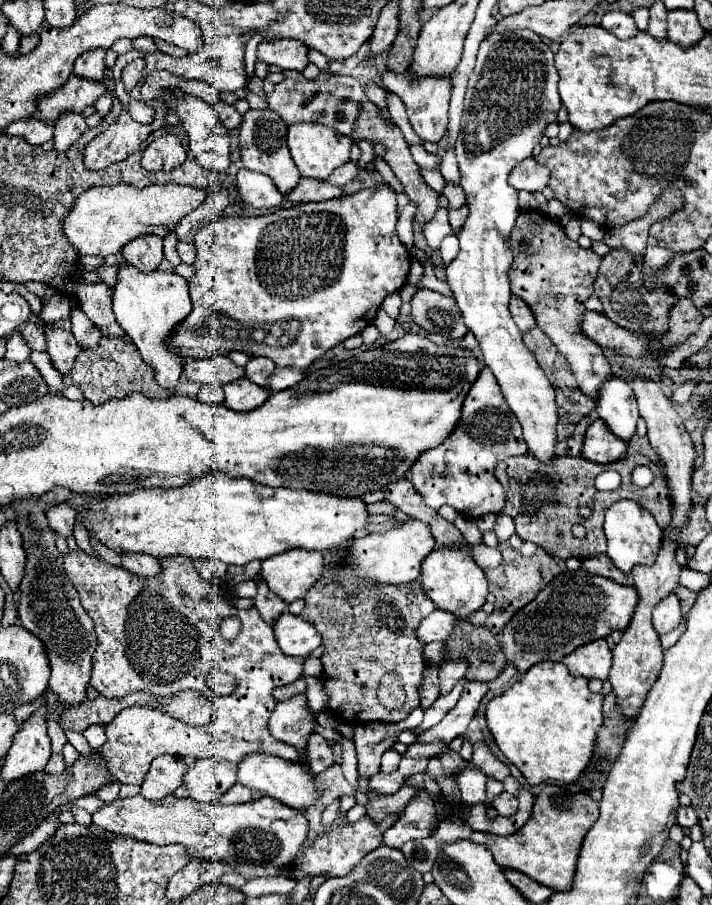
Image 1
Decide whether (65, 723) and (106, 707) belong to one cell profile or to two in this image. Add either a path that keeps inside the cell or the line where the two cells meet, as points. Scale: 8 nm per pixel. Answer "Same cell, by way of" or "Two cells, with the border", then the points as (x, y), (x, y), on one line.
Same cell, by way of (81, 711)

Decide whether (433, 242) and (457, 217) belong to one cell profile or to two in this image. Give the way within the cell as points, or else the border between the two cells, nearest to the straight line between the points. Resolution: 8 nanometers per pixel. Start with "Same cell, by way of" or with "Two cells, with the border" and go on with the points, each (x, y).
Two cells, with the border (446, 209), (446, 212), (448, 214), (448, 221), (450, 222), (450, 227), (452, 227), (454, 231), (459, 231)

